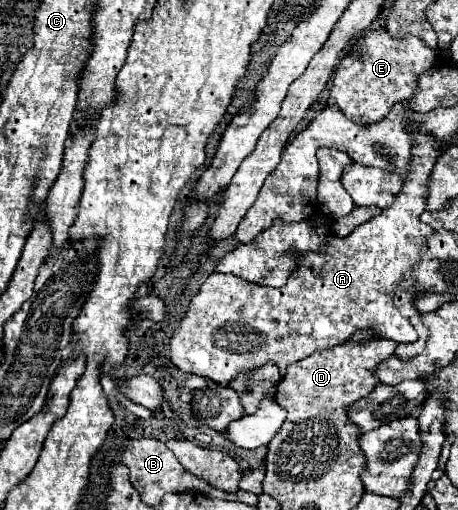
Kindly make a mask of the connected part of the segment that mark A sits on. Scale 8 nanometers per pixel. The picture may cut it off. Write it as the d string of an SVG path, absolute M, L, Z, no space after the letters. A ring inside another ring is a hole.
M416 123L408 125L406 129L414 135L408 179L404 181L396 201L380 215L354 229L348 237L330 235L330 239L320 247L318 253L302 253L296 259L296 269L290 273L286 285L280 289L248 285L238 277L220 273L212 273L204 281L170 339L170 361L180 371L226 385L232 381L232 377L236 377L236 373L242 373L244 369L256 369L256 365L264 365L264 361L274 361L280 369L280 375L284 375L288 365L292 365L294 361L348 341L356 329L372 327L384 339L392 339L396 343L412 343L418 339L416 329L394 307L394 289L400 283L404 269L420 261L420 245L432 233L430 225L424 225L420 221L420 213L426 211L428 177L436 163L440 141L436 141L436 137L432 135L420 133Z

